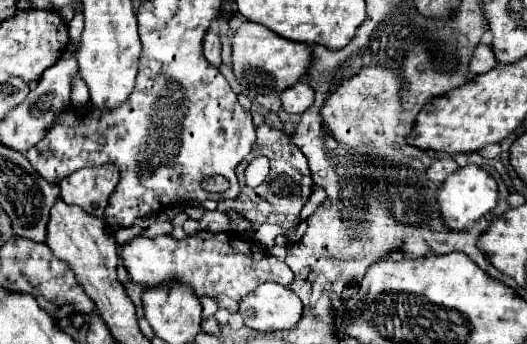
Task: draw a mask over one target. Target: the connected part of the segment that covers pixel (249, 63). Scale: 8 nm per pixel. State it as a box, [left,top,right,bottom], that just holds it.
[233,22,311,94]

